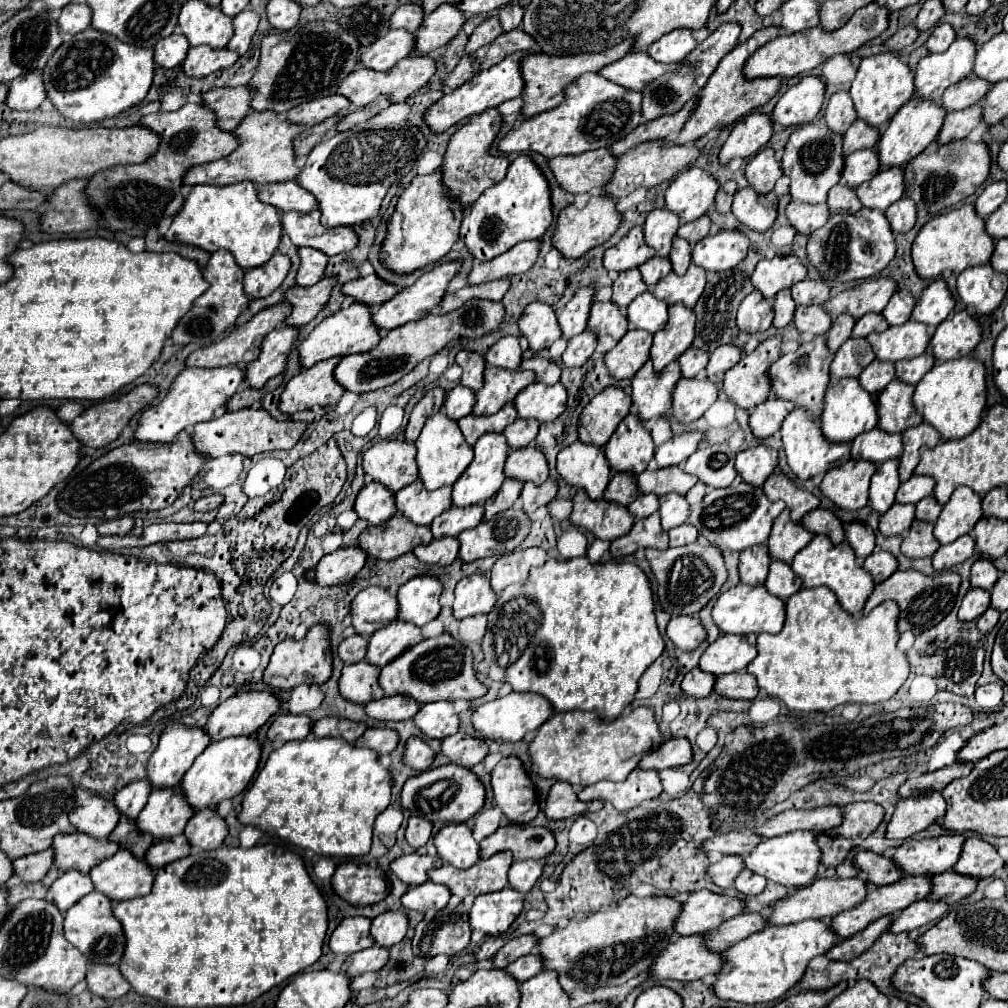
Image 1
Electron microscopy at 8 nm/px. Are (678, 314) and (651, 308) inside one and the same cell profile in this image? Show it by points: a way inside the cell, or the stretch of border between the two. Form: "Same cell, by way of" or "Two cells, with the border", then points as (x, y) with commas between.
Two cells, with the border (653, 334), (663, 329), (663, 327), (667, 324), (668, 306)

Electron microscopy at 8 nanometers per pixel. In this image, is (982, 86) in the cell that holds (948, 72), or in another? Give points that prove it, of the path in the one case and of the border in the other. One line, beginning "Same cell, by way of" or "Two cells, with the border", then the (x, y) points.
Two cells, with the border (937, 101), (943, 96), (944, 90), (947, 87), (972, 74)

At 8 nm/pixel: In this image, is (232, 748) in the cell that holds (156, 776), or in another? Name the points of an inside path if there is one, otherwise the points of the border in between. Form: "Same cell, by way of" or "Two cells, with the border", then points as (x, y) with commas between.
Two cells, with the border (177, 788), (181, 779), (183, 779), (183, 775), (187, 773), (195, 759), (203, 753), (210, 742)

